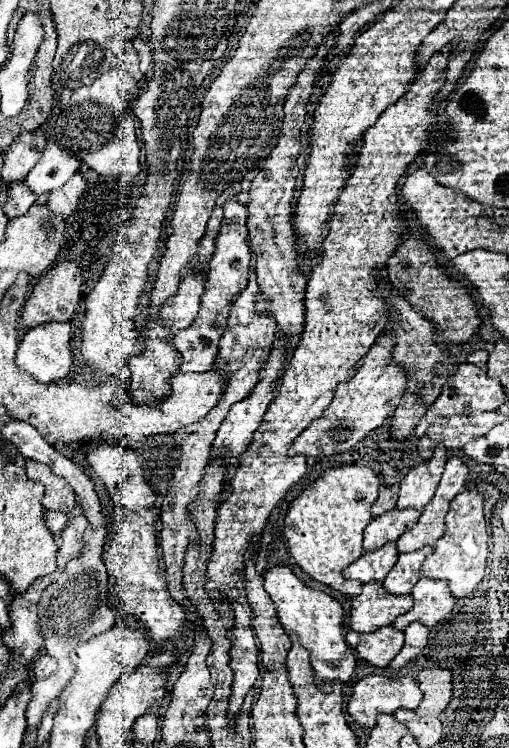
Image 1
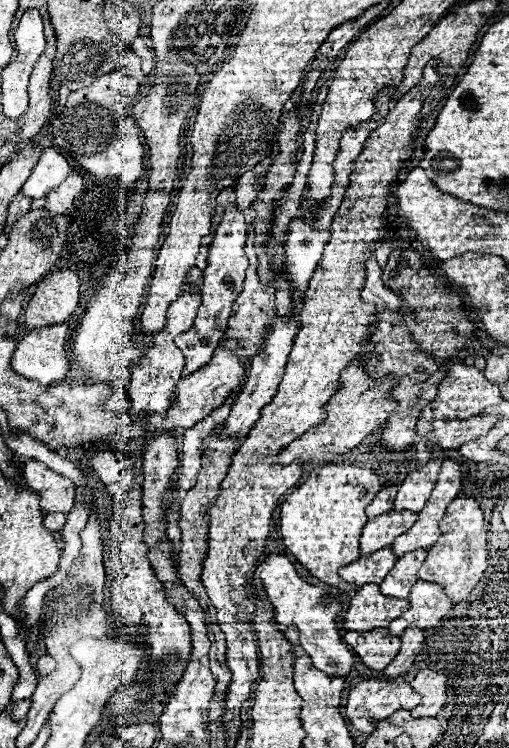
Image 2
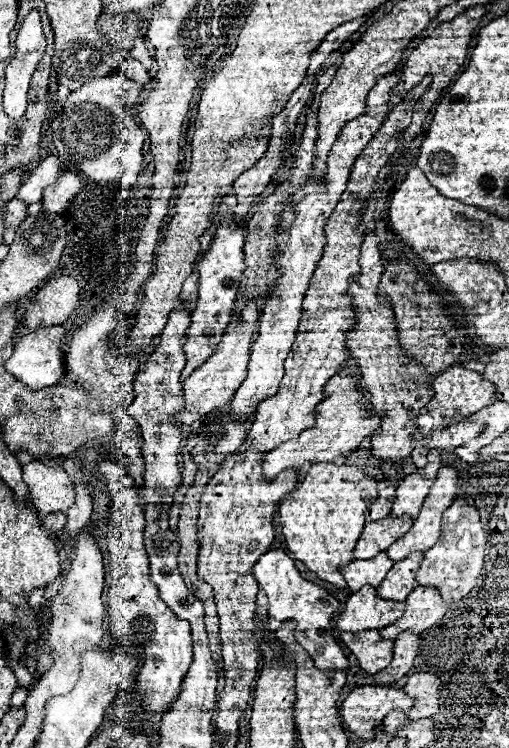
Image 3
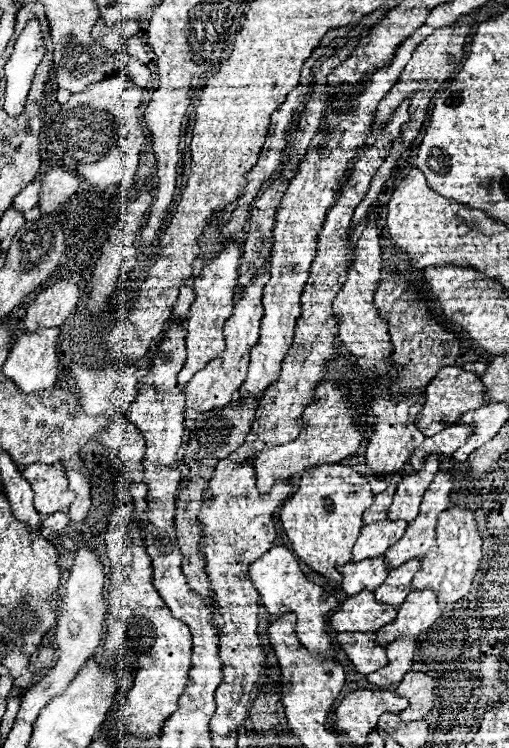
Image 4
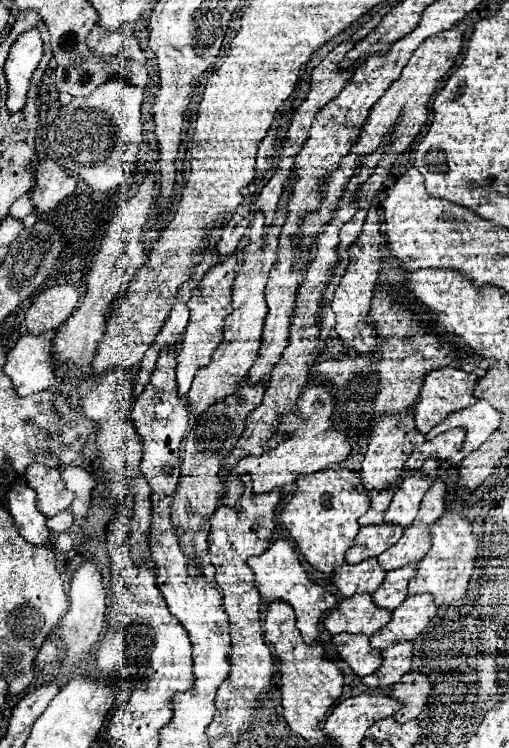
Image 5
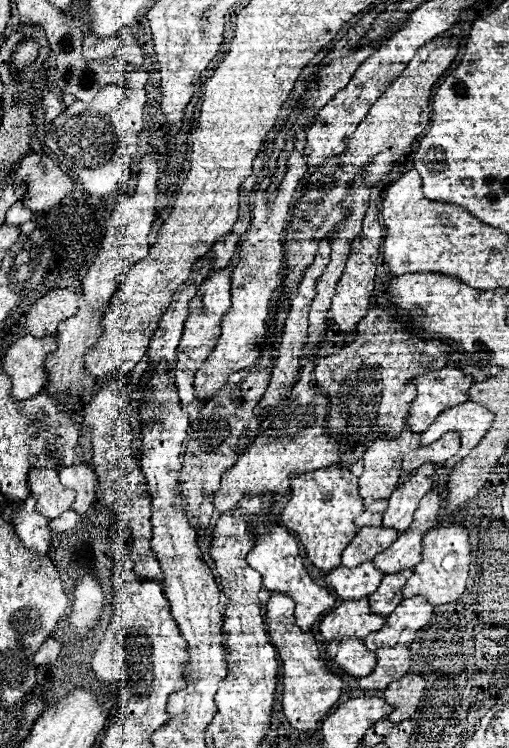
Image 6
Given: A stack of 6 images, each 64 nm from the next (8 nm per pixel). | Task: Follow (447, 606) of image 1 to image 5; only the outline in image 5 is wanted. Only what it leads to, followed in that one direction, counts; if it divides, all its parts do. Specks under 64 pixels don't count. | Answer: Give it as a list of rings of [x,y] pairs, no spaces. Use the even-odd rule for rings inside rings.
[[[430,594],[408,596],[394,612],[388,626],[370,636],[370,646],[384,650],[398,642],[412,642],[436,616],[438,606],[432,602]]]

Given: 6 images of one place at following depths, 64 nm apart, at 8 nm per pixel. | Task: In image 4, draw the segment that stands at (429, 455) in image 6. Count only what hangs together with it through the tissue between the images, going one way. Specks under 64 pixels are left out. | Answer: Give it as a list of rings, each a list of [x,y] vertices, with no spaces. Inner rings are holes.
[[[454,424],[450,428],[446,428],[434,436],[426,437],[422,444],[422,449],[428,454],[444,454],[450,456],[454,454],[464,442],[466,438],[472,434],[472,426],[460,426]]]

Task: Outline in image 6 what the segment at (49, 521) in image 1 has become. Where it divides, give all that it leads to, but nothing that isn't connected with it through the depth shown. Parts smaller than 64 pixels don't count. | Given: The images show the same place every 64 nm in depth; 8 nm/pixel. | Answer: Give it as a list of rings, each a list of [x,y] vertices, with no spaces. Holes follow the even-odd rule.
[[[70,510],[70,512],[64,512],[56,520],[50,520],[50,528],[58,530],[58,532],[66,532],[66,530],[76,528],[78,522],[80,522],[80,514],[74,514],[74,510]]]

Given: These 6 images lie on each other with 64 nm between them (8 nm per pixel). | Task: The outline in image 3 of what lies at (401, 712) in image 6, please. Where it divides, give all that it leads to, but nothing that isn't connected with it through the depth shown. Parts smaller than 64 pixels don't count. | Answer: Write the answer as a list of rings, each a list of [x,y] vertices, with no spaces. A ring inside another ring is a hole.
[[[414,670],[408,674],[408,682],[402,690],[414,696],[416,702],[406,714],[412,720],[434,718],[434,724],[438,724],[438,718],[442,718],[442,702],[438,702],[438,690],[442,690],[442,684],[446,682],[442,682],[438,674],[426,674],[426,670]]]

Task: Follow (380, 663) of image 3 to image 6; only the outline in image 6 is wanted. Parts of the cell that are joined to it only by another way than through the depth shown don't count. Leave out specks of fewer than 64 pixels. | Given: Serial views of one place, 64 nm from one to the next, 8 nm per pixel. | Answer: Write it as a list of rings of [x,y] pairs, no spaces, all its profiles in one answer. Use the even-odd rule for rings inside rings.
[[[340,638],[328,642],[326,658],[330,660],[330,664],[354,678],[370,674],[376,666],[376,654],[370,654],[370,650],[366,650],[362,638]]]

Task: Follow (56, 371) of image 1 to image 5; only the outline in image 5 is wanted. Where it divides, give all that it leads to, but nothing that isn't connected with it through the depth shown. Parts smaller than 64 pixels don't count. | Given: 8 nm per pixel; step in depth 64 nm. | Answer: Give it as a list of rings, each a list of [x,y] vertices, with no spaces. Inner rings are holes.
[[[56,332],[40,336],[22,336],[6,356],[4,372],[10,376],[18,396],[30,396],[56,384],[54,366],[50,366],[52,340]]]

